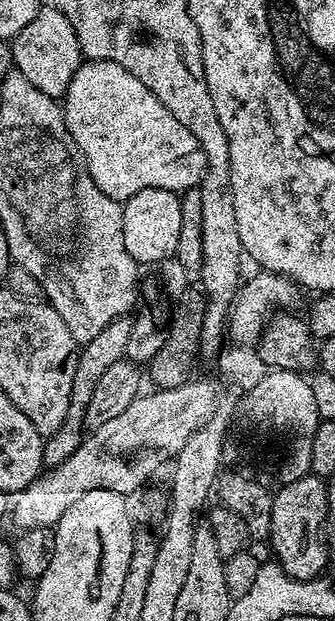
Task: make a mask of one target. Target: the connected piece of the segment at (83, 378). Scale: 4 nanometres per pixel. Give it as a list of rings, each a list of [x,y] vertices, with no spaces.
[[[132,317],[116,318],[111,324],[107,324],[107,328],[103,328],[103,332],[99,332],[99,336],[95,336],[95,340],[84,343],[80,347],[75,364],[75,380],[71,380],[71,404],[67,404],[67,416],[63,416],[63,424],[59,424],[56,432],[45,438],[43,460],[46,467],[52,468],[63,464],[63,460],[70,458],[75,452],[75,448],[79,448],[82,438],[87,433],[85,424],[87,404],[91,404],[91,395],[95,393],[95,388],[99,385],[103,372],[107,372],[107,368],[111,368],[111,364],[125,358],[127,336],[131,336],[132,327]]]

